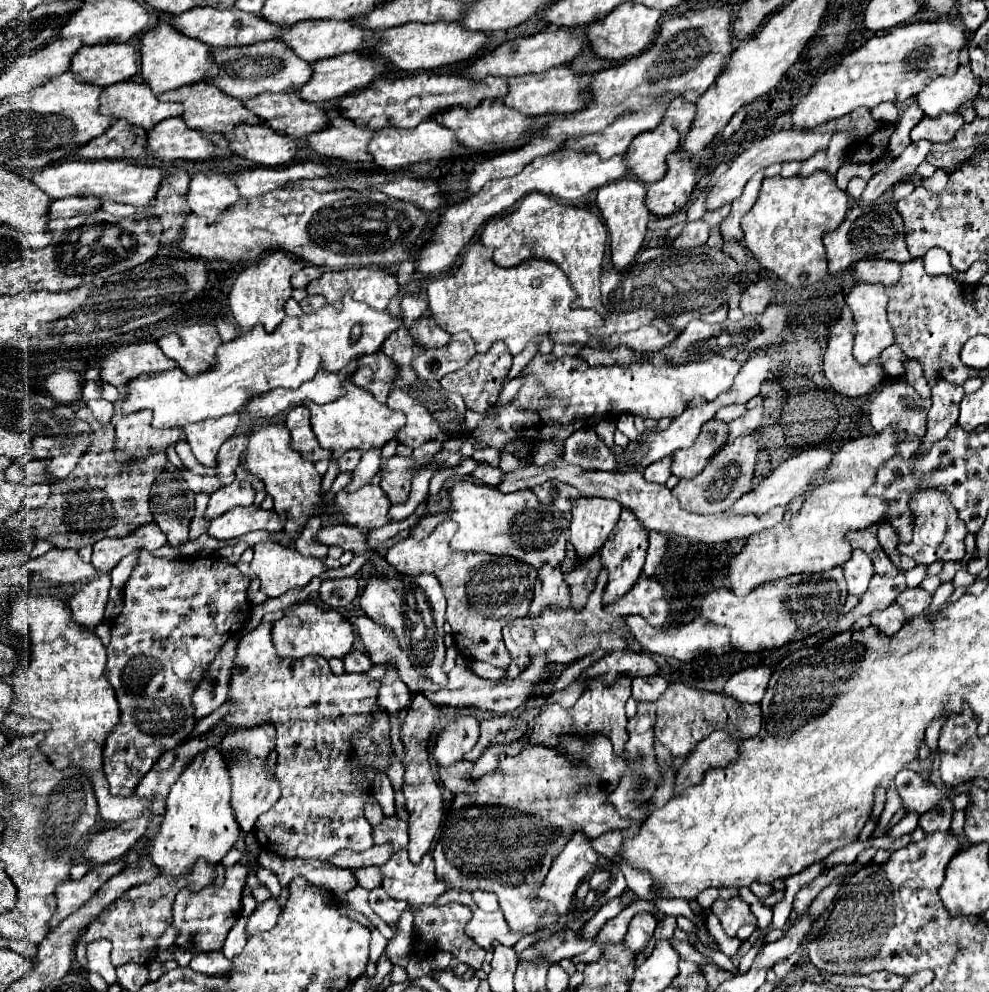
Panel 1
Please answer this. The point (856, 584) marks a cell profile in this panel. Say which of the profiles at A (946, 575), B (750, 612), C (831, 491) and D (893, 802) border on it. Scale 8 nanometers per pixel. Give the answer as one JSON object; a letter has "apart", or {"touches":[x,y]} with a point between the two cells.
{"A":"apart","B":{"touches":[844,580]},"C":{"touches":[849,558]},"D":"apart"}

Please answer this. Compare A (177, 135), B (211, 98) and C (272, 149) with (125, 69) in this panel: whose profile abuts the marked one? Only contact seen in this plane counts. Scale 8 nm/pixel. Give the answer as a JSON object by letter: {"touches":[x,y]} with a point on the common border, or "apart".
{"A":"apart","B":"apart","C":"apart"}

